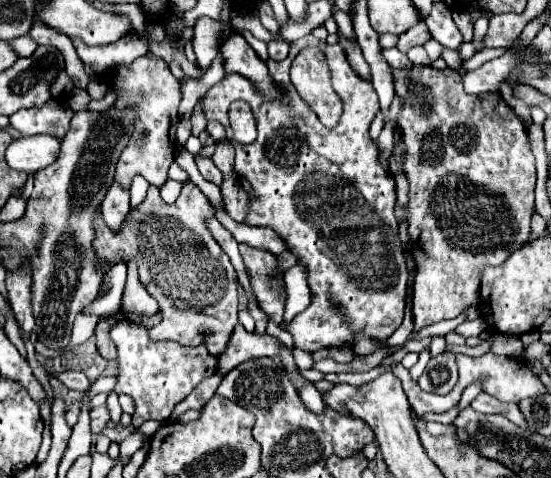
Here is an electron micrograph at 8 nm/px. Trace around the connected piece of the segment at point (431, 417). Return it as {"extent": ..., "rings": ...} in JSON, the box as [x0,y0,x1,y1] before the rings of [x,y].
{"extent":[419,406,458,424],"rings":[[[456,406],[450,411],[447,411],[443,414],[426,413],[424,415],[419,416],[419,418],[423,422],[436,421],[442,424],[451,424],[454,419],[458,416],[458,414],[458,406]]]}

